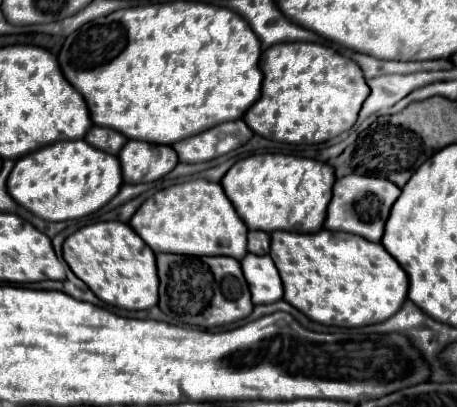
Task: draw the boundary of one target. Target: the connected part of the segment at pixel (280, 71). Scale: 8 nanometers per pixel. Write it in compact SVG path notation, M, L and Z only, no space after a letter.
M321 43L273 45L261 55L261 71L265 75L261 97L247 109L243 121L253 133L273 141L293 145L329 141L355 125L361 105L369 97L369 85L361 67Z

